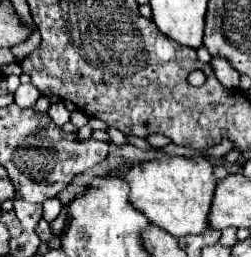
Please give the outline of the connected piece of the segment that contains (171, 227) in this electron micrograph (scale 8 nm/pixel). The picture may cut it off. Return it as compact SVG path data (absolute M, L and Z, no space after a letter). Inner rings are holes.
M163 156L163 158L139 162L123 174L123 180L129 184L131 206L135 206L141 214L147 216L147 220L151 224L163 228L171 236L179 238L179 236L187 236L187 234L201 234L203 230L209 228L207 216L209 216L209 208L211 208L217 178L213 176L213 164L207 158L201 158L201 156L199 158L181 158L181 156L169 158L169 156Z

